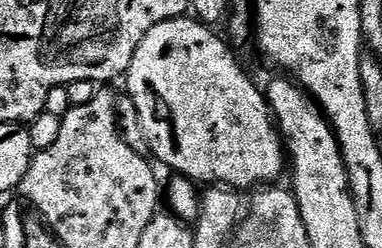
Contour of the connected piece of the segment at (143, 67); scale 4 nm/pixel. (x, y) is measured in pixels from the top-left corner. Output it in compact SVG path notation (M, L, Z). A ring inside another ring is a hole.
M183 17L181 19L169 19L160 25L156 25L140 41L136 53L132 57L130 67L124 76L126 87L130 90L130 99L134 102L134 111L138 114L138 123L142 126L142 135L146 138L146 143L150 146L149 154L155 160L159 159L166 167L171 167L174 173L179 176L194 180L195 184L221 185L226 189L243 189L242 187L252 187L251 189L261 188L263 185L277 184L278 178L282 175L282 170L288 167L288 152L284 146L284 140L279 132L278 125L274 121L274 116L270 110L270 105L266 101L263 88L257 87L250 80L250 75L238 64L235 52L230 43L217 30L211 29L203 22L199 22L194 17Z

